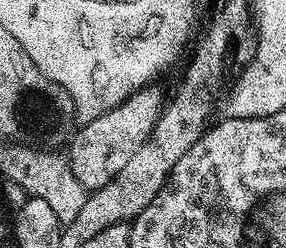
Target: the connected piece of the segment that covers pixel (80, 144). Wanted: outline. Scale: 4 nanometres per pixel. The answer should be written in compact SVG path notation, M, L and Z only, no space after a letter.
M157 84L144 86L130 98L123 100L123 104L105 109L103 116L84 123L72 135L67 157L75 176L85 185L86 191L98 190L103 188L103 184L112 182L115 176L119 176L119 172L123 172L123 167L130 162L131 156L135 156L135 152L143 148L167 105L167 94L159 87Z

